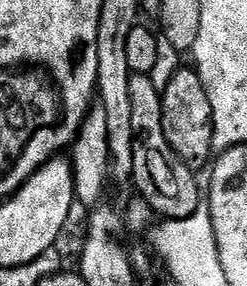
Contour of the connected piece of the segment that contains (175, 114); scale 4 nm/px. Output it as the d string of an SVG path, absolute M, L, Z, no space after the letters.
M182 66L172 75L166 89L162 93L162 125L164 138L168 146L192 170L199 170L211 163L215 155L212 146L214 123L212 122L212 102L208 102L208 90L204 90L204 82L200 82L197 71L190 66Z

